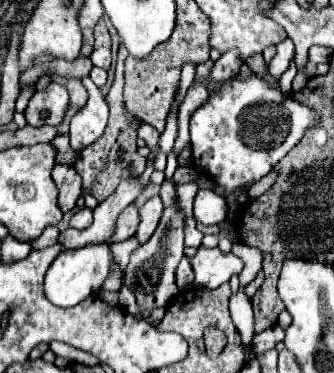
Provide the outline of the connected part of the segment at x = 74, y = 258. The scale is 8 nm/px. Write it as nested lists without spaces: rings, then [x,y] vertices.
[[[88,245],[74,251],[62,251],[54,263],[50,265],[46,279],[44,279],[44,293],[46,299],[56,307],[74,307],[84,301],[88,295],[96,295],[110,273],[112,253],[108,245]]]

